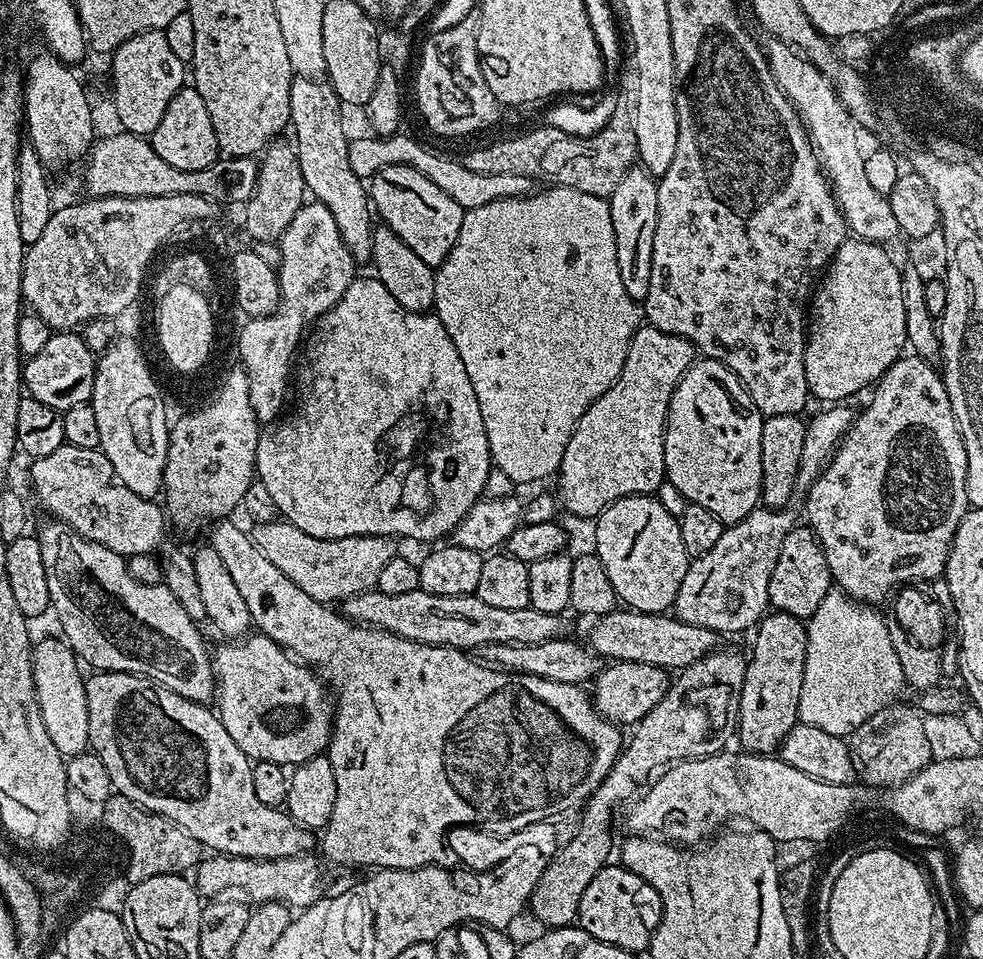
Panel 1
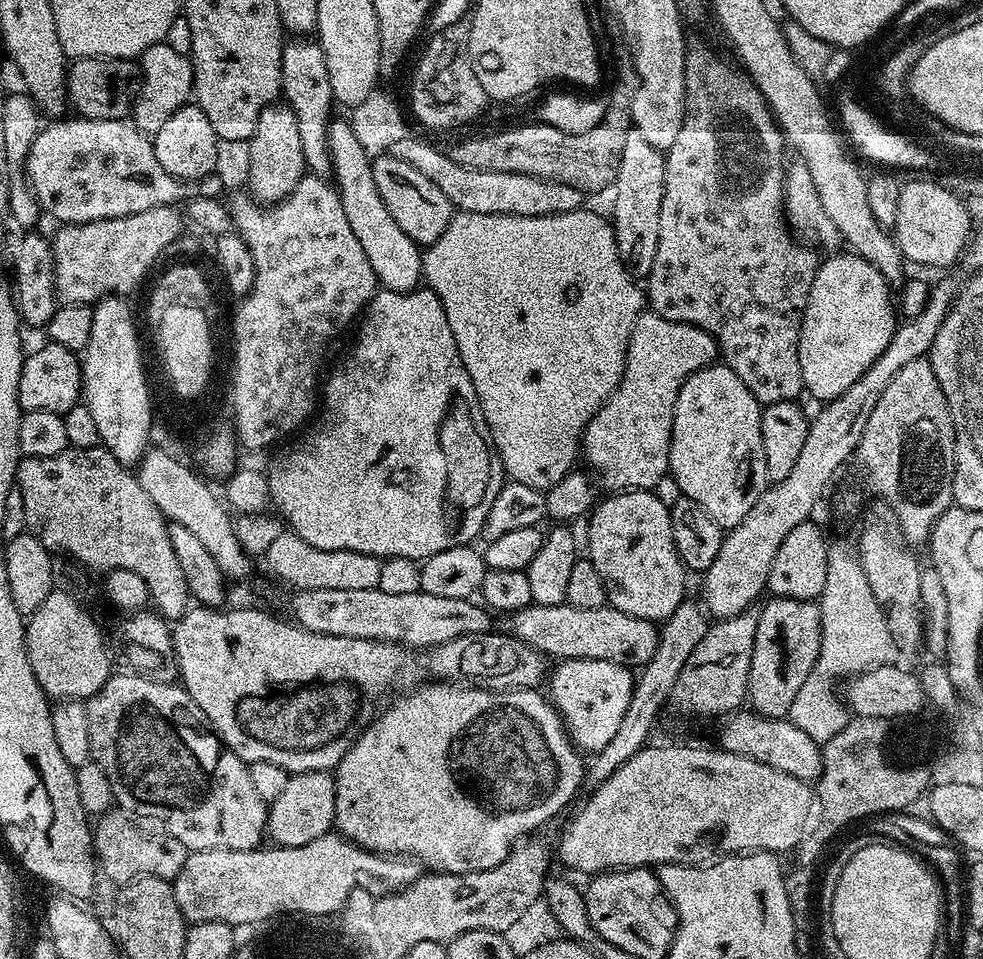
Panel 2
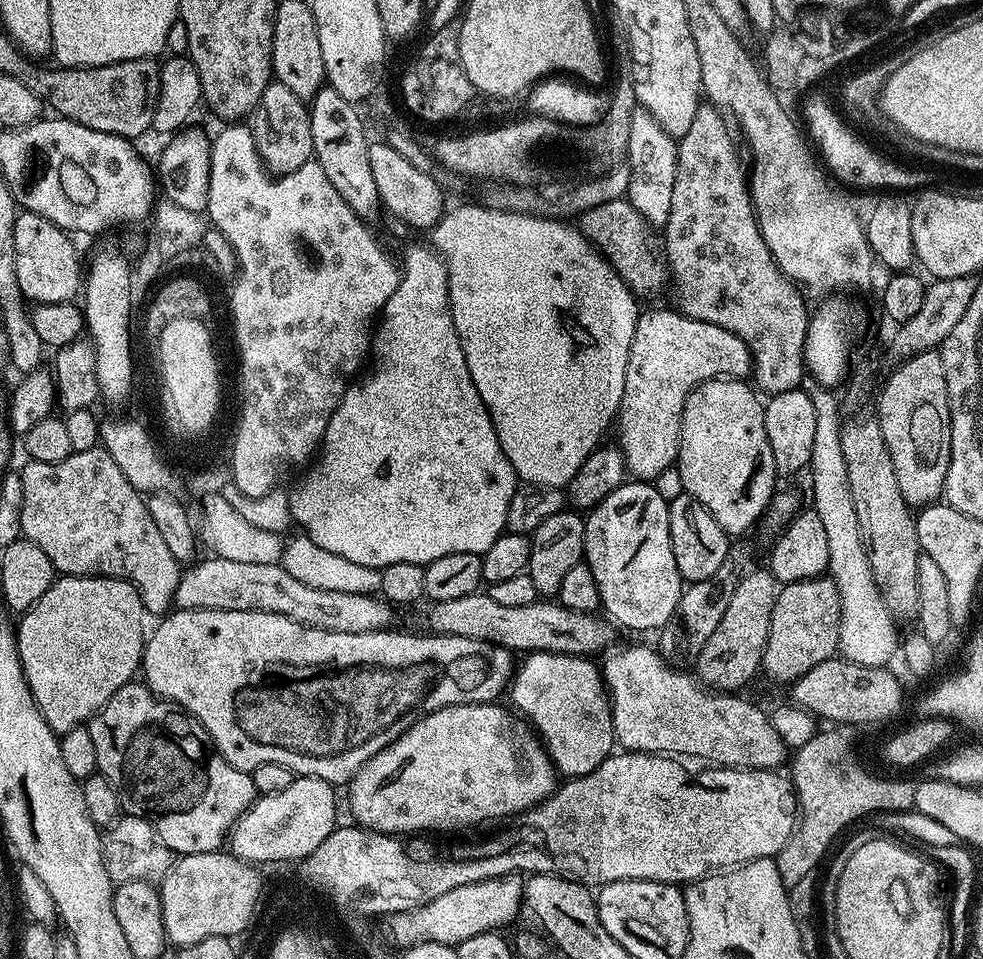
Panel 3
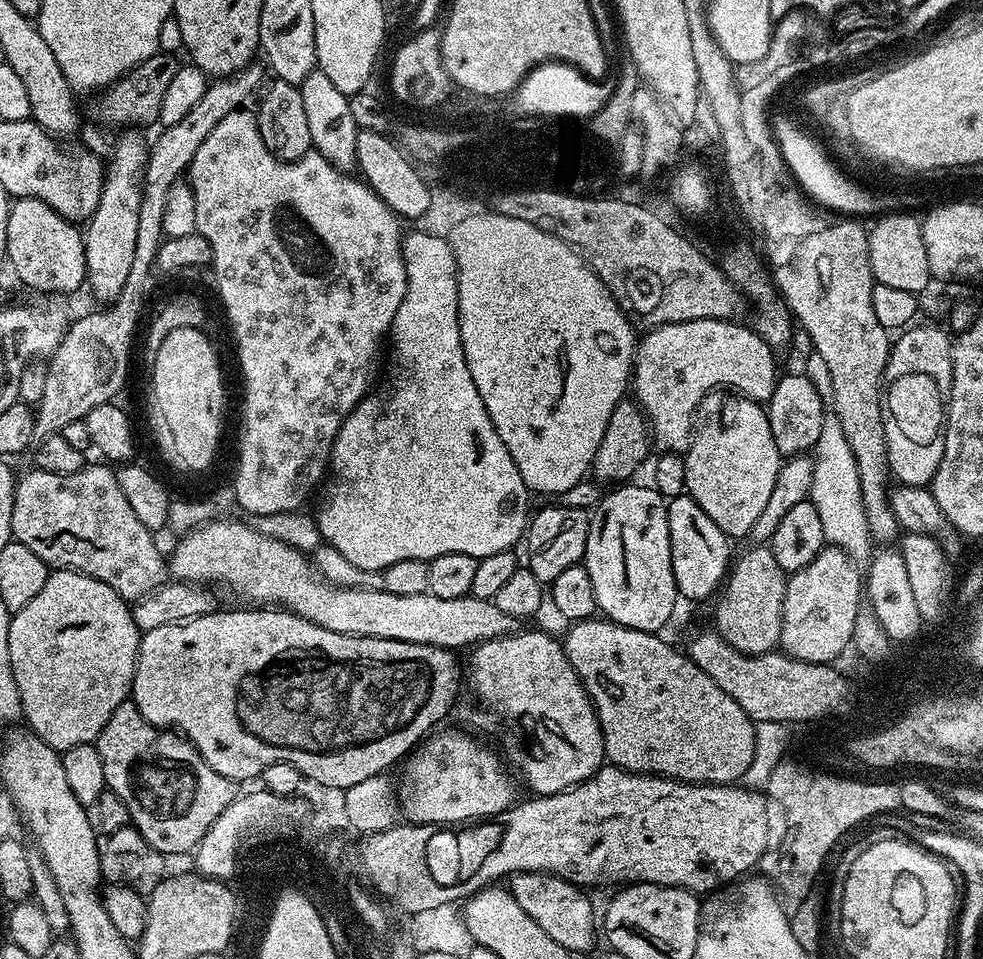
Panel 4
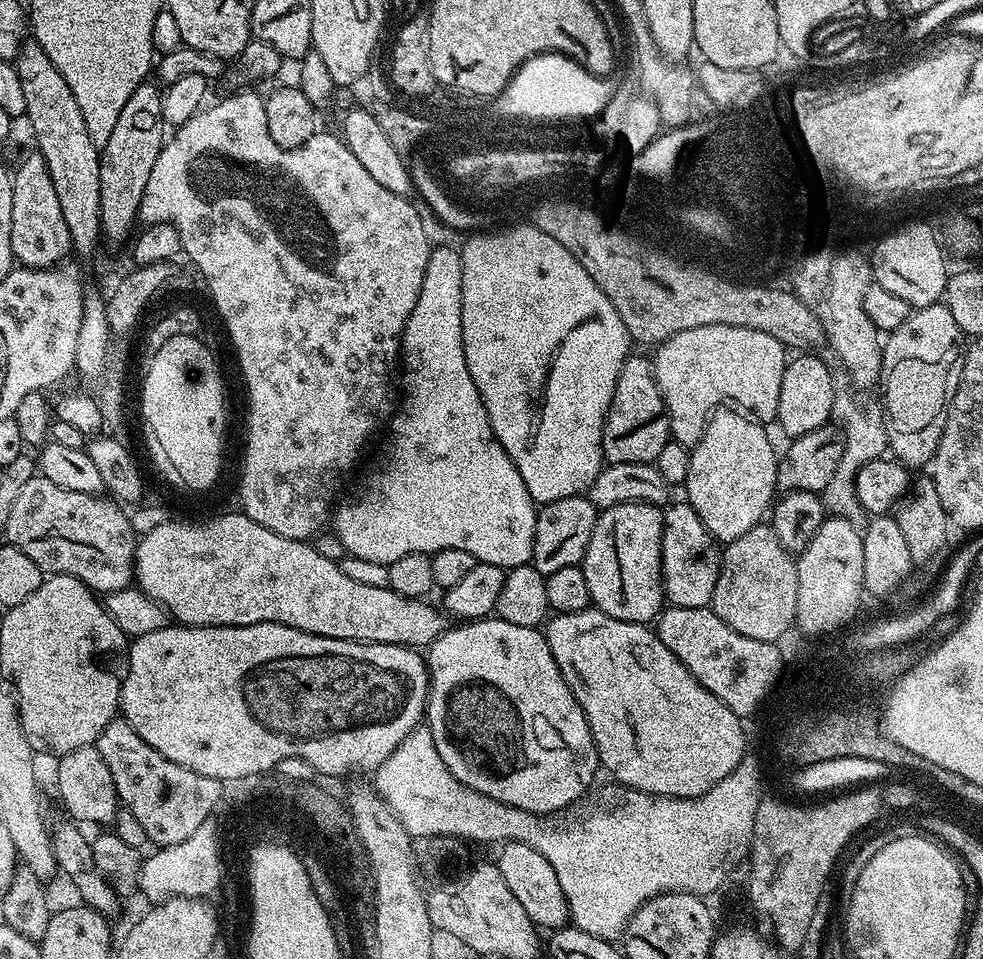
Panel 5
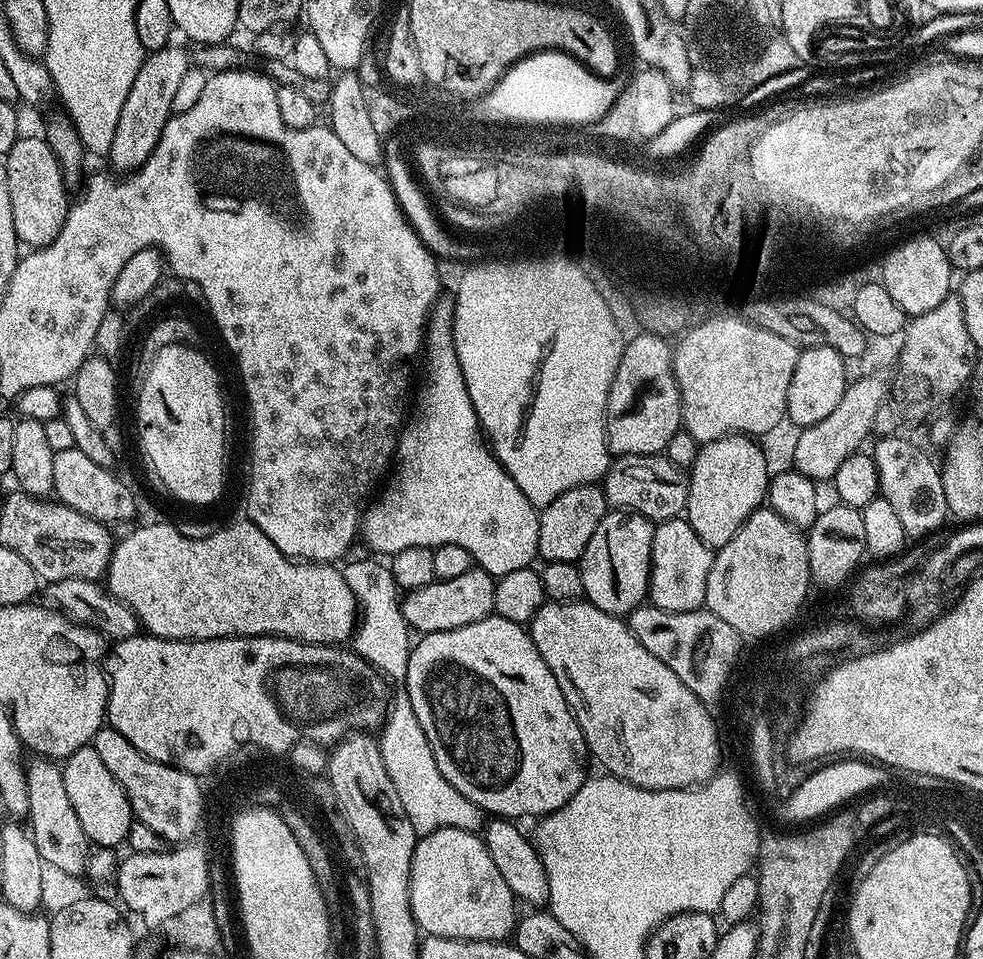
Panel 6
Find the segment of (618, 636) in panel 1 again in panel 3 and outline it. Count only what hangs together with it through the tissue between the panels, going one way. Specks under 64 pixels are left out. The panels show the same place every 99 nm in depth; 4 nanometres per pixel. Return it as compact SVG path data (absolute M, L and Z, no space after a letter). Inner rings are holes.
M477 590L466 598L450 598L450 602L432 602L428 608L428 624L441 636L478 638L508 649L513 654L553 652L567 656L595 657L613 643L611 623L603 624L595 615L563 608L558 602L537 602L530 606L498 606L490 594Z

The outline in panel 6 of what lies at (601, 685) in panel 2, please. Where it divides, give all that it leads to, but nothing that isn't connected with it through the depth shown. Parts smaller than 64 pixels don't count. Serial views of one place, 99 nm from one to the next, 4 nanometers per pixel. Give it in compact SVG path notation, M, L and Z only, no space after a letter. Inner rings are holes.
M493 614L482 622L458 626L458 630L423 633L412 645L402 679L438 770L458 794L479 806L481 813L496 818L543 818L566 806L589 779L588 744L562 694L562 686L558 686L558 678L550 674L550 666L538 654L538 646L534 646L525 625L506 622L506 618Z

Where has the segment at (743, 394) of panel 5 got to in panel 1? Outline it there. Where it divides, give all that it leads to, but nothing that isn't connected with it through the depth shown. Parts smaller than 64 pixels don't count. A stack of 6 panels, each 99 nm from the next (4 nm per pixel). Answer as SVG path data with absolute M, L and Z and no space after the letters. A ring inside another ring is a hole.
M651 326L636 329L628 347L626 362L622 366L622 374L618 374L614 386L610 386L610 390L606 390L602 398L594 401L586 410L586 414L582 414L582 418L578 418L574 434L570 434L570 442L566 442L566 454L562 454L558 473L558 500L563 511L565 508L570 515L591 521L624 496L646 496L659 490L666 480L664 427L668 424L670 398L688 367L695 364L697 359L696 348L686 338L666 334Z

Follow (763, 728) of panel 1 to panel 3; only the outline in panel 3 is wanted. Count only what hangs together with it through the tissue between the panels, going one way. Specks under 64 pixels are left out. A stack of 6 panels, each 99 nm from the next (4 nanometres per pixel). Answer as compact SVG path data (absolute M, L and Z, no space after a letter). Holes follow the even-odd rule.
M830 578L803 580L793 584L783 585L777 591L774 610L770 614L770 626L766 638L766 648L760 663L763 675L768 675L776 684L791 685L806 670L814 670L824 660L831 660L837 655L840 643L838 642L838 626L840 625L840 606L838 590Z

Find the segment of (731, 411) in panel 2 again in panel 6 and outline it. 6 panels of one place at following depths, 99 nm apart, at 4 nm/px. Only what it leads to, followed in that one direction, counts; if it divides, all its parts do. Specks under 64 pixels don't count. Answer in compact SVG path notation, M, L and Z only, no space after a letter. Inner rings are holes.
M747 434L723 436L703 445L698 458L694 458L688 476L686 518L694 526L694 534L713 550L726 546L746 518L765 503L770 471L763 450L756 444Z

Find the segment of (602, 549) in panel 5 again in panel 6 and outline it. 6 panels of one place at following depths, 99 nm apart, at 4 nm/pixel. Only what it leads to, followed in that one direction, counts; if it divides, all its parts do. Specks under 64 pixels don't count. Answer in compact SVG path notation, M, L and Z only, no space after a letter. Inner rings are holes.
M609 510L598 522L594 538L578 561L587 603L611 616L627 617L645 603L650 578L650 554L654 538L653 521L637 512Z

